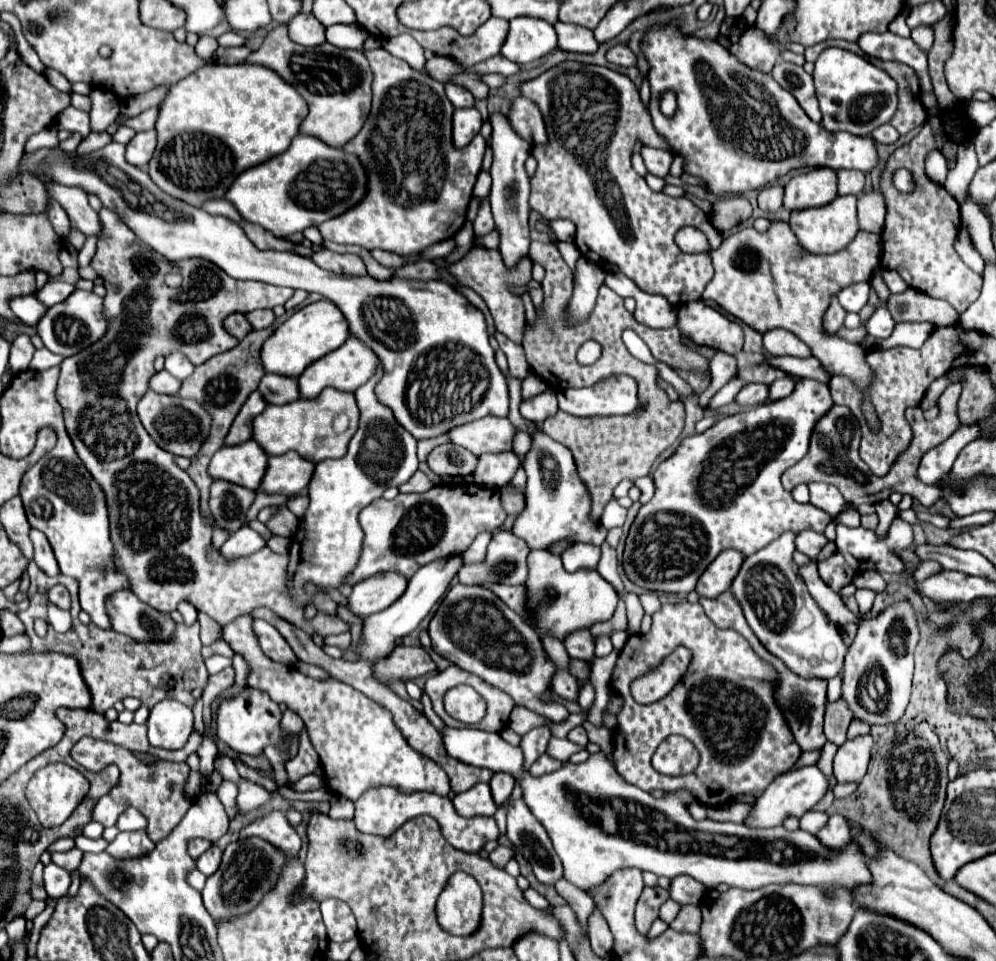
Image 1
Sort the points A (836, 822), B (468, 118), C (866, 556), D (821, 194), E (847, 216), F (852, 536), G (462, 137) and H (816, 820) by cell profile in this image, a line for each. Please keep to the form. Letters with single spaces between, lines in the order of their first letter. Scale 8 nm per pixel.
A
B G
C F
D
E
H

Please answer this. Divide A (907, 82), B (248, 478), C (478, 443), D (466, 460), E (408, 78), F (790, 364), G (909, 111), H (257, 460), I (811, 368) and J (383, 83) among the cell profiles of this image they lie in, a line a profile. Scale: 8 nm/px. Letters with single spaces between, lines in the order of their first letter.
A G
B H
C
D
E J
F I

